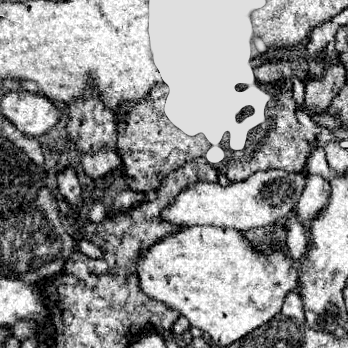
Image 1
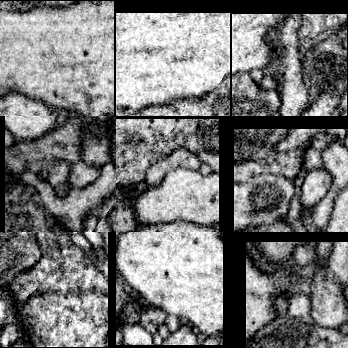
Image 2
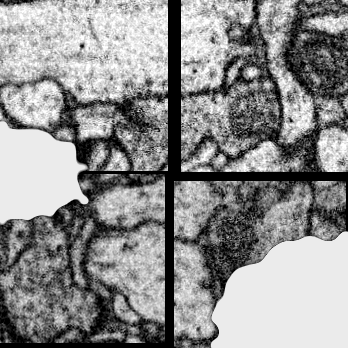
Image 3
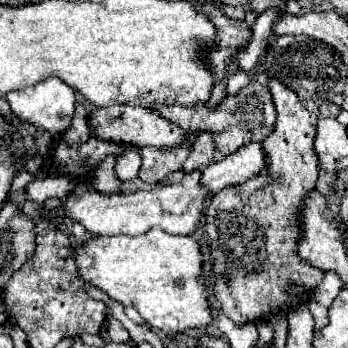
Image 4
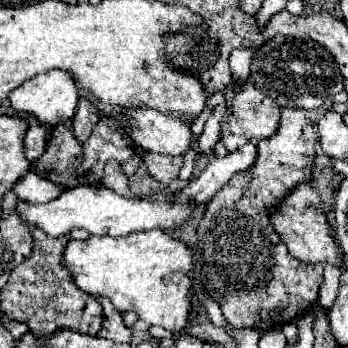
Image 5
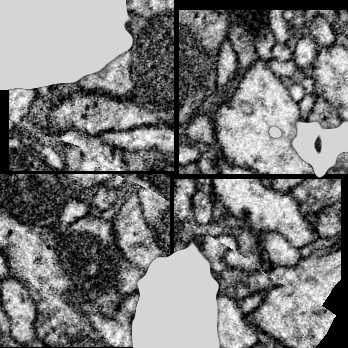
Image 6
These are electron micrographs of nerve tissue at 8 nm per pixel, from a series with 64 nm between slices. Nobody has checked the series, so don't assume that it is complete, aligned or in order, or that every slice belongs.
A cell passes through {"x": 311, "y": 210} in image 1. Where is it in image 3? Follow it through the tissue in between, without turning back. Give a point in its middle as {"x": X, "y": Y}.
{"x": 338, "y": 150}

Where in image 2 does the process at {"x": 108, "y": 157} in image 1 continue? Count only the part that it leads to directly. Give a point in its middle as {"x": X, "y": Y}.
{"x": 81, "y": 176}

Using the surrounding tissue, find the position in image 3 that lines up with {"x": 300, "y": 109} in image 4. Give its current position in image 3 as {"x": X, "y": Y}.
{"x": 307, "y": 106}

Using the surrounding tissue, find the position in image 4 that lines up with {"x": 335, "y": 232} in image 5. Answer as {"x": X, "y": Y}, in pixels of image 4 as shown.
{"x": 335, "y": 232}

